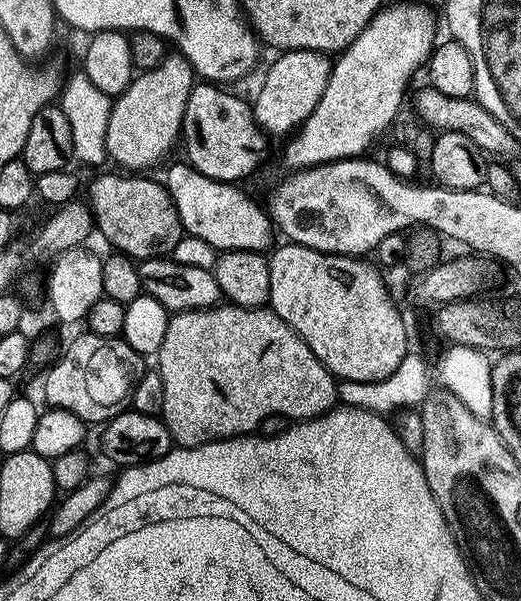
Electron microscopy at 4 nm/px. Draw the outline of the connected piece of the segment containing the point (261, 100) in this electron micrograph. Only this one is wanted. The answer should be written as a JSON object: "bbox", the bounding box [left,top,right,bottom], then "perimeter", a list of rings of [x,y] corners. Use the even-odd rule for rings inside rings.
{"bbox":[252,50,333,138],"perimeter":[[[310,50],[281,51],[277,56],[280,57],[269,66],[268,73],[264,76],[264,85],[261,86],[260,93],[257,94],[256,100],[254,99],[252,104],[252,113],[256,115],[256,123],[272,138],[282,135],[283,132],[295,133],[304,123],[304,120],[310,118],[314,106],[318,106],[318,102],[326,90],[333,66],[333,61],[322,52],[311,52]]]}

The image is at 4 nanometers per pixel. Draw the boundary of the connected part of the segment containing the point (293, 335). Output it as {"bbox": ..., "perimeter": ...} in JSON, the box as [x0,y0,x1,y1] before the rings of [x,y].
{"bbox":[154,302,338,448],"perimeter":[[[224,302],[215,308],[206,310],[192,310],[190,312],[177,312],[169,315],[169,326],[166,327],[166,336],[162,341],[160,351],[154,356],[155,367],[158,369],[163,387],[161,413],[162,419],[172,436],[173,445],[181,448],[197,448],[203,444],[209,444],[215,440],[223,440],[230,436],[242,436],[252,434],[259,429],[261,422],[270,414],[282,414],[292,422],[314,420],[317,416],[323,416],[325,412],[331,412],[338,404],[338,380],[329,372],[328,367],[320,361],[306,346],[306,342],[294,329],[282,322],[278,314],[271,307],[263,308],[239,308],[234,303]]]}

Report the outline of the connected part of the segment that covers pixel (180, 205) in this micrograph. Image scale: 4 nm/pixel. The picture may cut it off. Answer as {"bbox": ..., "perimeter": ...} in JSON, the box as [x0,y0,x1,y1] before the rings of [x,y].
{"bbox":[166,162,274,252],"perimeter":[[[187,162],[169,166],[166,187],[187,235],[202,238],[220,252],[233,252],[243,248],[251,252],[264,252],[273,247],[274,225],[271,215],[265,209],[263,212],[240,189],[243,187],[206,178],[206,174],[194,170]]]}

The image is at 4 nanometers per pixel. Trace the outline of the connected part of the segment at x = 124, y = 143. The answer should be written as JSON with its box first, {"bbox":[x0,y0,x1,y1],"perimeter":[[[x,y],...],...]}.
{"bbox":[106,54,194,174],"perimeter":[[[168,54],[156,69],[141,71],[133,75],[124,92],[112,101],[110,110],[110,126],[106,128],[106,150],[111,163],[121,164],[121,169],[132,174],[140,174],[145,170],[152,170],[156,163],[171,150],[177,147],[184,127],[186,114],[186,98],[190,98],[190,90],[194,83],[194,73],[190,62],[179,54]]]}

